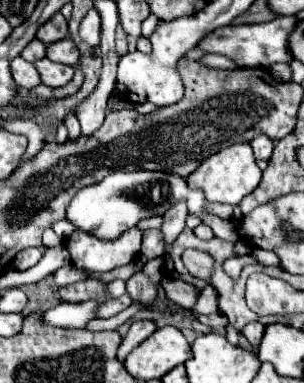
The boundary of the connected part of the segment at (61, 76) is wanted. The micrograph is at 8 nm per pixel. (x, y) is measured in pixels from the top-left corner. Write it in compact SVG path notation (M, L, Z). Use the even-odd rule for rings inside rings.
M47 57L37 61L35 67L37 67L37 71L39 71L41 79L43 79L43 85L47 85L47 87L65 87L73 79L73 73L75 73L73 67L53 63Z

